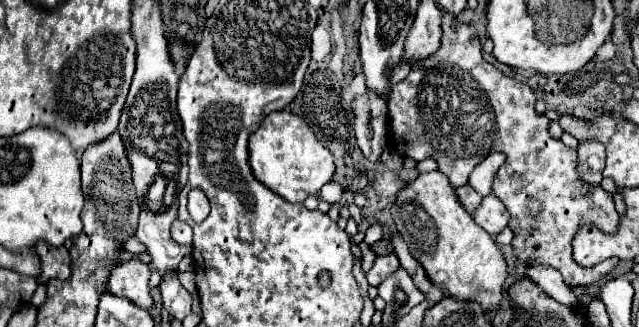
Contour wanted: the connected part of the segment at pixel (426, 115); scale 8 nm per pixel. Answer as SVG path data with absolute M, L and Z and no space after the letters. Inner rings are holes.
M443 16L443 36L441 36L441 48L435 52L435 56L429 56L423 60L423 64L415 64L411 68L409 76L395 84L389 96L389 138L397 142L397 148L393 148L403 158L413 160L425 160L433 158L439 166L439 170L449 178L449 184L453 188L459 188L467 184L469 174L477 164L483 162L485 156L491 152L505 154L505 164L499 168L495 180L493 180L493 194L503 202L503 206L509 212L509 228L513 230L515 238L511 242L515 258L525 266L545 264L561 272L563 282L571 288L587 288L595 284L597 280L605 278L611 270L617 268L617 258L605 260L593 268L579 268L579 264L571 258L571 240L581 224L595 224L603 232L613 232L619 222L619 214L615 210L613 197L605 192L601 186L585 184L577 176L577 150L565 146L561 140L551 138L549 134L549 118L537 116L535 112L535 92L521 84L515 78L507 78L503 72L499 72L495 66L487 64L481 54L481 44L477 40L477 32L473 26L465 26L459 22L457 28L451 28L451 22L455 22L455 16ZM529 202L539 204L539 214L531 216L527 212Z

